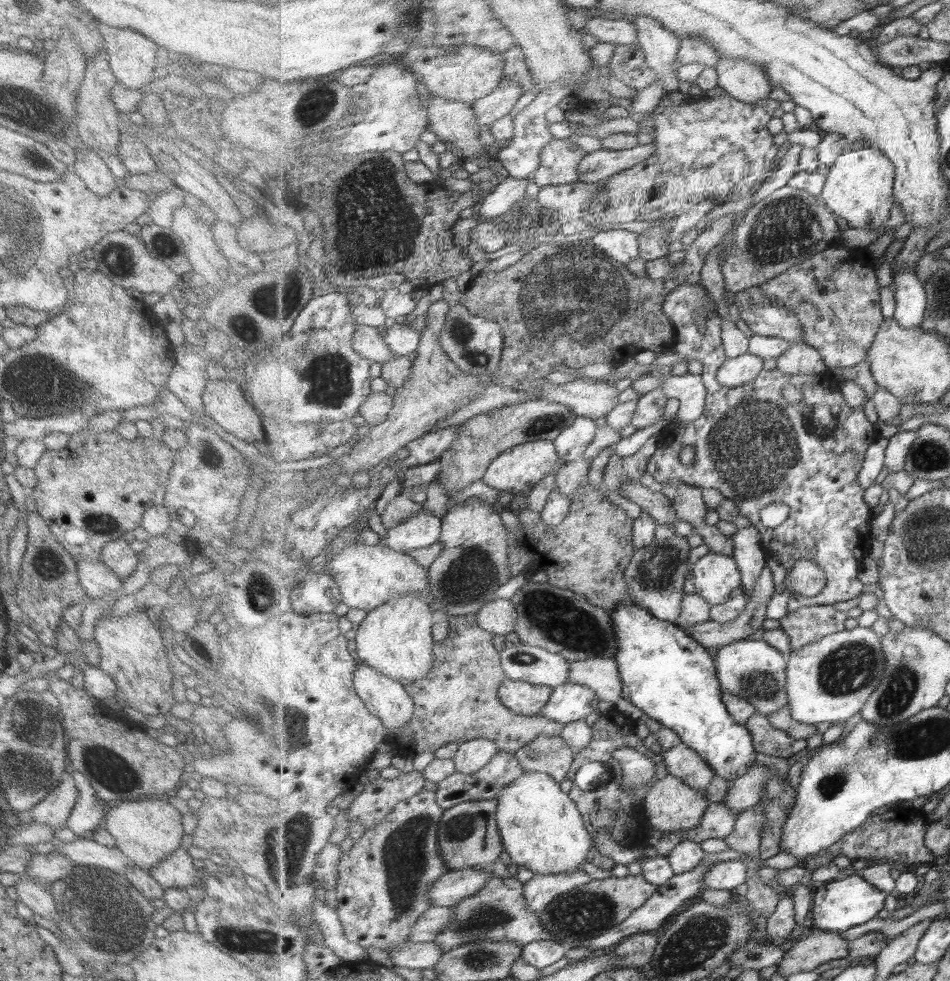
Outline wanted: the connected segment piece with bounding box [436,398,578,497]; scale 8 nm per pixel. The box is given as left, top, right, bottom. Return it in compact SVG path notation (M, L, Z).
M537 398L517 405L493 408L489 412L475 415L463 422L463 425L458 425L460 433L452 446L436 460L442 464L442 471L437 481L448 490L448 495L451 497L454 492L459 492L466 486L483 479L492 460L503 452L534 440L555 442L561 432L569 428L577 417L570 406Z

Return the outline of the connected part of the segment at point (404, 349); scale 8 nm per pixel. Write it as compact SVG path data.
M399 320L384 331L387 346L396 356L410 357L419 349L422 331L415 330L412 324Z

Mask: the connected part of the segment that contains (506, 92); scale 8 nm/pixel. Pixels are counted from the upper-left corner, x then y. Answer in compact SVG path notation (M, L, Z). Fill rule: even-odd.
M504 78L498 89L472 105L479 126L482 129L490 129L498 120L509 116L524 93L525 91L517 84L517 81Z

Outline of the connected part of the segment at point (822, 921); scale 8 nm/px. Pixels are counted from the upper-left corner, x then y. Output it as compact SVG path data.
M860 873L838 877L815 890L812 904L813 928L839 933L873 920L885 908L887 893L873 886Z

